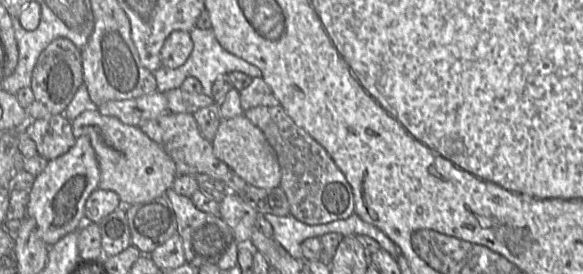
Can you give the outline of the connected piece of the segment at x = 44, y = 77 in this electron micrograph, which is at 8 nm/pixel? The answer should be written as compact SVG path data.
M68 38L54 39L39 55L31 77L34 94L32 104L26 109L31 120L63 114L83 81L82 53Z

